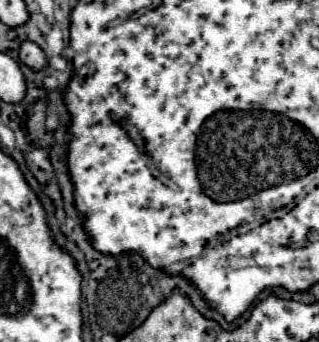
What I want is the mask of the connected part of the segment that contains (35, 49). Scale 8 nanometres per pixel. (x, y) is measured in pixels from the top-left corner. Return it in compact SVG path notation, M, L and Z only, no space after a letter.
M31 41L21 43L19 59L21 59L21 63L25 63L33 71L45 71L45 67L47 67L47 59L45 59L41 47L35 45L35 43L31 43Z

